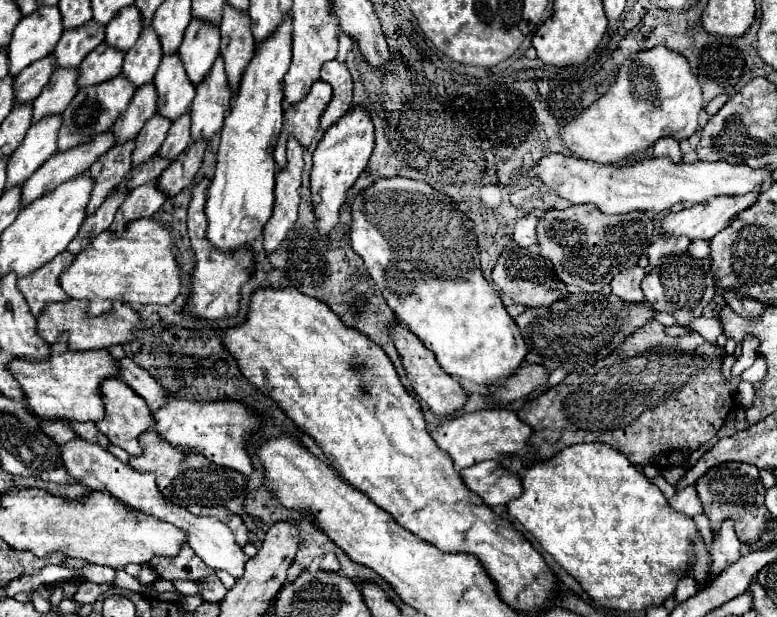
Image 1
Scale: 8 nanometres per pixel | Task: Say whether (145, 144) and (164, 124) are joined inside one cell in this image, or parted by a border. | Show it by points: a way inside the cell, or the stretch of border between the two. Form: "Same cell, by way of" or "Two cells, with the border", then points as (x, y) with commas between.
Same cell, by way of (153, 132)

